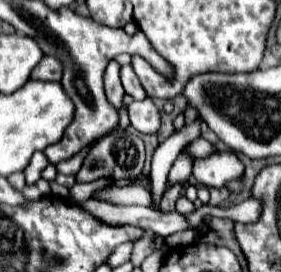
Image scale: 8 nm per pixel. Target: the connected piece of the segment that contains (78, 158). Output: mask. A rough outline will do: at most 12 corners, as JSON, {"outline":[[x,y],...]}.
{"outline":[[95,142],[69,160],[57,162],[57,172],[75,176]]}

